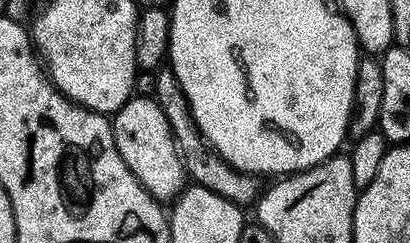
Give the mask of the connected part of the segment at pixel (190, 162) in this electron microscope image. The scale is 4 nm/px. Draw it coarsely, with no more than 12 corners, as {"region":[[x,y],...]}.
{"region":[[170,68],[154,100],[194,184],[247,207],[261,185],[232,169],[203,138]]}

